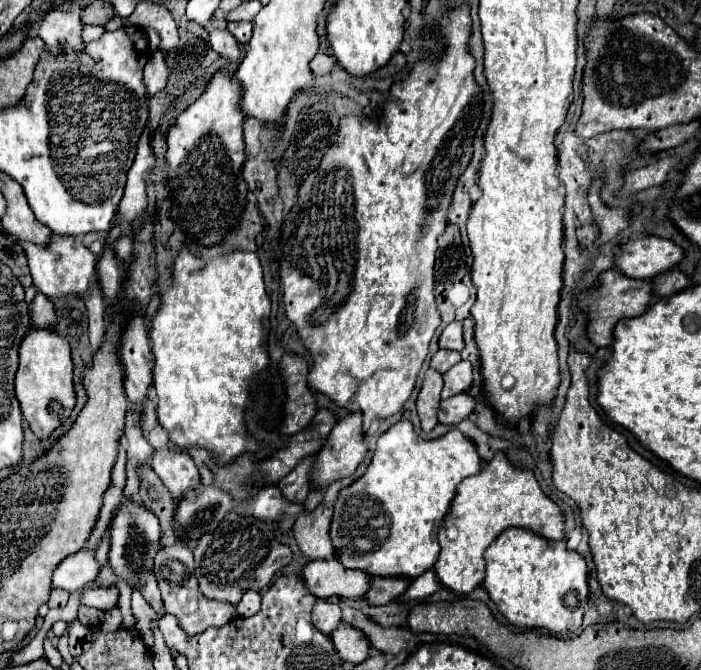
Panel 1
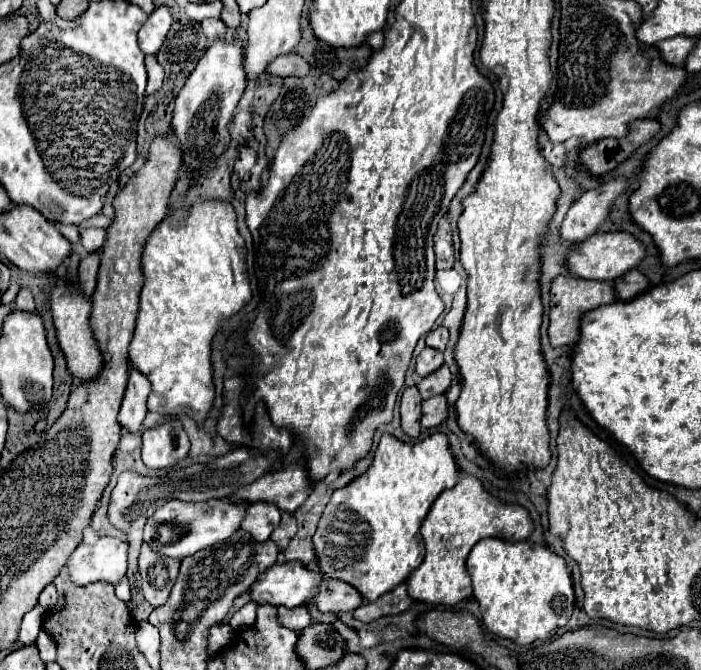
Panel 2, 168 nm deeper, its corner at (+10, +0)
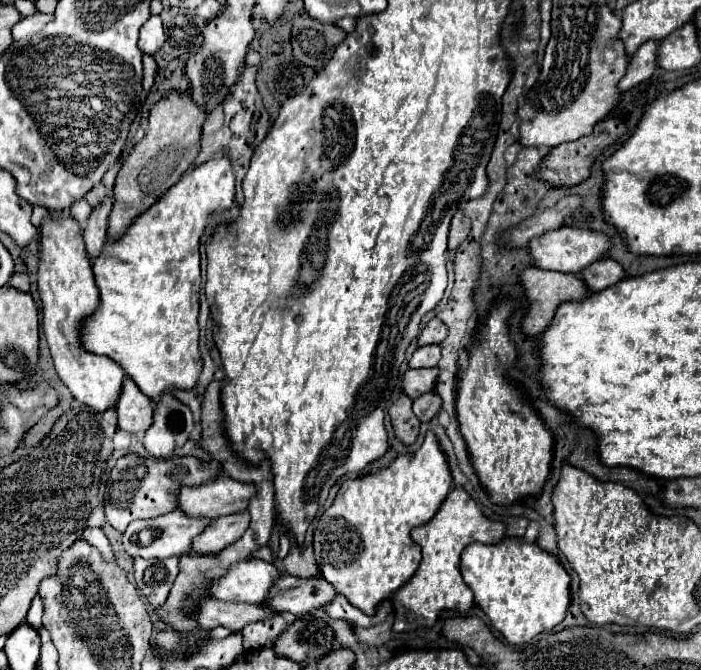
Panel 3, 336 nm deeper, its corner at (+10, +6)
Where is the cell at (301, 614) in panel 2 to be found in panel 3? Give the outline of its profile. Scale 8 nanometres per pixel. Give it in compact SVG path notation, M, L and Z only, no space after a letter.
M205 601L199 609L199 625L201 627L229 627L231 631L241 631L247 623L253 621L263 621L277 617L271 607L265 605L249 605L249 603L231 603L231 601Z

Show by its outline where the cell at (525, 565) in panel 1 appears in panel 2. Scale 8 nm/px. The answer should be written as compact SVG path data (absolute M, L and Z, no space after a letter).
M493 537L481 539L467 557L467 571L487 629L517 645L551 639L559 627L567 625L573 613L575 593L565 559L543 545L507 543Z

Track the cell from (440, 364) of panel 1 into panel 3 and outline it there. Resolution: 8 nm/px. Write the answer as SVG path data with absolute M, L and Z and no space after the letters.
M425 345L425 347L419 347L411 361L409 361L409 367L411 369L419 369L419 367L437 367L441 359L441 347L439 345Z

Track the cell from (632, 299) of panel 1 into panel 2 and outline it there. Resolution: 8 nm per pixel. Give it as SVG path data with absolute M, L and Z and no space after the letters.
M559 275L551 281L551 309L549 309L549 341L553 347L575 345L579 339L579 319L585 311L591 311L599 305L613 303L615 291L611 283L605 281L585 281L573 275Z

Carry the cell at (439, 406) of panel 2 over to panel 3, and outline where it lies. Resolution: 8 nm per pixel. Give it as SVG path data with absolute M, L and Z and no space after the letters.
M431 391L413 401L413 413L417 415L419 421L431 421L439 413L441 405L443 405L441 397L435 391Z

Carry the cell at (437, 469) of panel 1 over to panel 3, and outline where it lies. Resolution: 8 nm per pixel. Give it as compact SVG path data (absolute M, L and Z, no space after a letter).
M427 431L423 445L411 455L397 455L385 469L369 473L357 479L343 481L333 505L319 517L313 549L321 577L335 585L335 589L349 599L351 605L367 615L375 613L375 607L389 599L413 573L421 561L421 547L411 539L411 529L427 523L453 489L453 477L447 457L433 431Z

